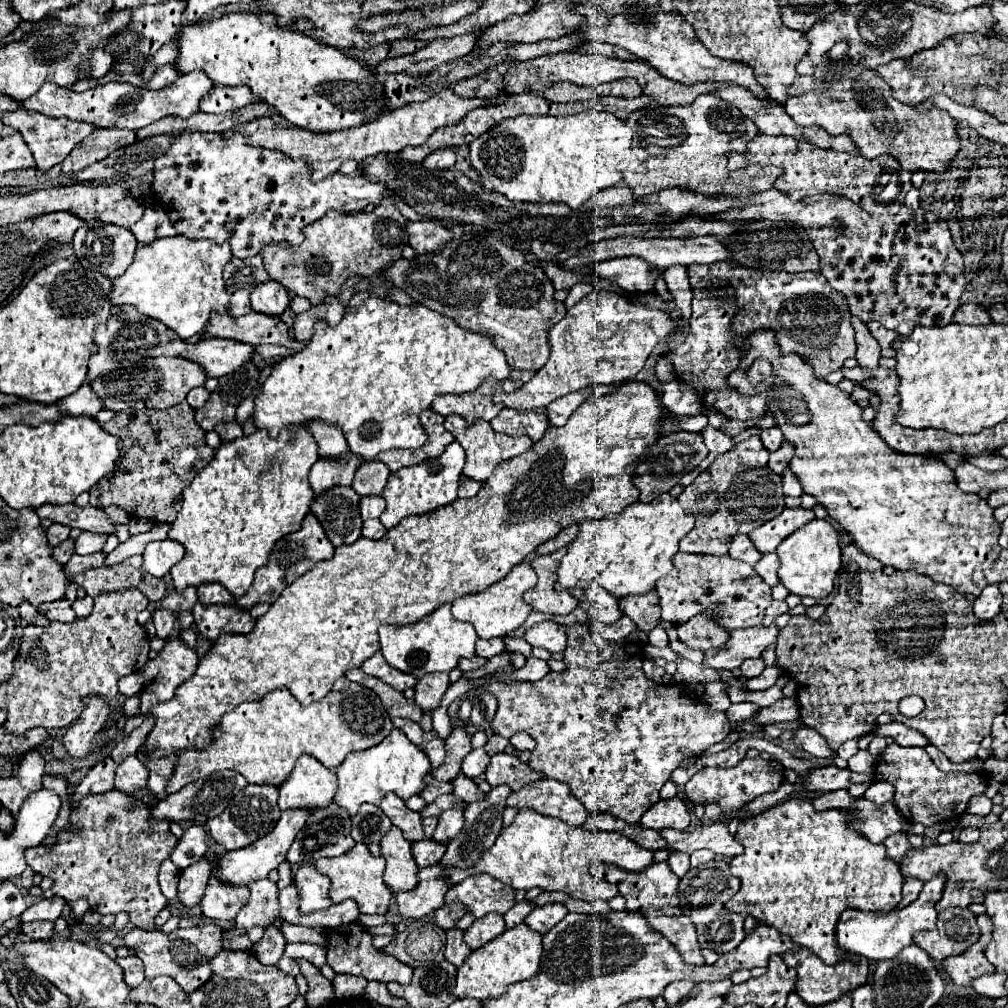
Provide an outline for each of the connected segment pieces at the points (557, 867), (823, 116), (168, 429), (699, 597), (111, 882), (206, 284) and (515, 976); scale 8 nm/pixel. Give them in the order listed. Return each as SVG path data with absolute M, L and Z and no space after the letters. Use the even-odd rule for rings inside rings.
M521 809L511 827L503 829L497 837L495 845L483 853L481 861L471 869L449 869L449 881L459 883L469 875L487 873L511 889L533 889L541 887L543 891L563 891L571 897L583 901L609 901L617 895L617 887L595 881L589 873L595 863L615 863L621 869L631 873L641 873L653 863L653 853L639 847L635 841L623 837L621 833L607 831L589 831L585 827L569 827L565 821L555 817L545 817L535 813L533 809ZM585 865L585 867L581 867Z
M839 61L839 69L843 71L831 71L829 75L835 79L817 81L815 77L797 77L789 87L785 109L797 125L819 125L829 135L845 133L859 147L861 157L875 159L879 155L891 155L905 171L943 173L951 167L959 151L959 135L957 121L947 111L933 107L929 113L917 113L913 107L895 101L889 85L875 71L859 65L851 67L845 61L843 67Z
M187 401L167 411L143 409L121 411L101 425L119 439L119 459L109 479L101 479L91 491L91 505L117 505L135 517L173 523L181 511L181 493L193 477L213 459L213 449L205 445L205 431L195 423L195 411Z
M677 553L673 557L675 567L679 569L677 577L661 577L657 581L657 595L661 597L661 619L673 625L681 625L703 613L705 609L725 603L725 629L737 627L753 627L761 625L765 609L771 605L771 587L755 573L755 569L743 561L735 561L731 557L715 557L715 555L689 555Z
M109 791L101 795L89 795L85 801L81 801L73 811L71 811L71 829L59 835L59 843L49 851L45 845L31 847L25 851L27 865L43 875L51 877L55 881L53 893L63 897L65 901L75 901L75 899L87 899L89 907L95 913L101 915L117 915L125 911L129 915L129 921L133 927L139 929L153 929L155 927L155 917L157 913L167 905L165 895L159 889L159 867L165 859L169 859L171 851L177 845L177 837L169 831L167 821L149 821L149 809L145 805L137 805L135 809L127 809L131 803L131 795L125 795L121 791Z
M165 237L157 239L149 245L141 245L135 253L133 263L127 267L125 275L113 281L113 291L109 293L113 305L133 305L139 313L161 321L169 329L173 329L181 339L191 339L201 333L205 323L209 321L209 313L217 311L221 315L229 315L229 295L225 291L223 269L231 261L231 247L227 243L217 245L207 239L187 239L187 237Z
M517 925L513 929L507 929L503 935L495 937L481 949L471 951L471 955L465 959L465 963L457 969L457 985L453 993L461 997L473 997L473 999L489 999L489 997L499 997L505 993L507 985L531 979L537 973L539 967L539 957L543 953L541 945L541 935L535 931L529 931L527 925Z

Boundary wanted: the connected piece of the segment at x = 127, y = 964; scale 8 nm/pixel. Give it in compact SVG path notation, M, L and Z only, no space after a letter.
M129 955L129 957L125 957L125 959L117 959L117 963L123 967L125 983L127 983L129 987L137 987L137 985L141 985L141 981L145 979L141 959L137 959L135 955Z

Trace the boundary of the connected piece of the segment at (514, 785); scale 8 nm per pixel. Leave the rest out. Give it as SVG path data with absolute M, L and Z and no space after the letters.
M497 753L491 757L491 763L485 771L485 781L491 787L497 787L501 783L509 785L511 791L523 789L527 783L541 781L543 773L531 771L527 763L519 761L517 755L507 755L507 753Z

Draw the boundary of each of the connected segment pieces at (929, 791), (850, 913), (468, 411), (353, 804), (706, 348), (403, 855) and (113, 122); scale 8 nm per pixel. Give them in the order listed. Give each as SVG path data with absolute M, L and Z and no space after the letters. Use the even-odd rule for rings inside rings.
M897 743L887 745L883 755L875 763L875 779L887 781L895 787L895 807L911 823L933 825L959 819L973 795L987 791L989 779L983 773L943 773L935 767L931 757L921 747L901 747Z
M939 873L937 877L927 881L919 897L903 909L895 909L891 913L865 913L859 909L847 909L837 925L839 947L849 953L857 953L865 959L875 959L875 961L893 959L901 949L913 945L913 937L919 931L935 929L935 921L937 921L935 903L941 899L943 887L945 887L945 873Z
M487 379L477 391L473 393L463 393L463 395L439 395L431 409L439 415L451 415L451 413L459 413L463 419L467 419L467 423L473 423L475 419L485 419L485 421L493 421L493 417L497 417L497 413L503 409L503 405L495 405L491 401L493 393L497 391L499 381L495 379Z
M393 729L379 745L373 749L365 749L361 753L351 753L337 767L339 789L335 793L335 803L341 805L349 815L355 815L363 803L379 805L387 793L395 793L403 801L413 795L419 795L425 787L423 779L429 773L429 761L421 749L417 749L401 731Z
M717 261L713 265L689 265L687 275L693 289L691 331L687 339L665 357L673 363L675 377L691 385L707 407L721 411L727 419L747 421L767 411L765 399L741 399L739 395L727 393L727 377L737 369L743 357L743 351L735 343L737 337L749 337L761 329L773 331L781 353L801 355L819 379L841 369L845 359L855 357L855 331L851 327L847 301L821 273L793 275L785 271L745 269L727 261ZM723 287L731 287L733 297L719 295L717 291Z
M391 827L391 831L381 841L381 853L387 861L385 885L393 891L409 891L417 887L417 863L413 861L411 843L403 837L401 829Z
M191 71L187 75L179 75L175 83L159 89L159 91L149 91L143 87L135 87L131 83L107 83L107 85L99 85L95 89L89 89L85 93L75 93L71 89L47 83L43 85L33 97L25 99L21 105L27 111L35 111L35 113L43 113L47 117L67 117L73 121L83 121L89 125L95 125L99 129L143 129L163 117L191 117L193 113L199 111L199 101L205 93L209 93L209 89L213 87L213 83L209 81L209 77L201 71Z

